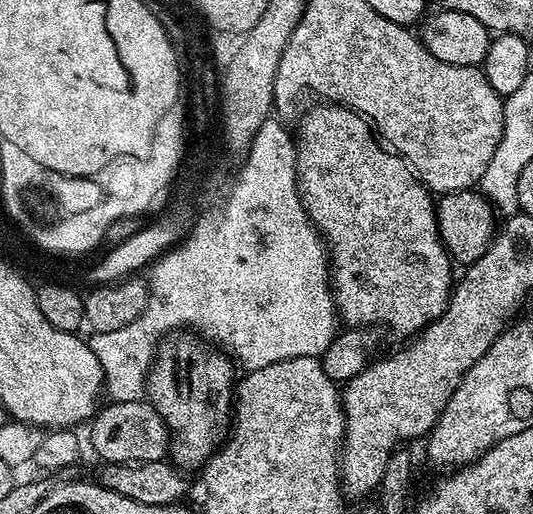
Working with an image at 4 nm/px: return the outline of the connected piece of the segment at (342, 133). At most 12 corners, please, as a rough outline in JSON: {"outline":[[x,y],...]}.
{"outline":[[369,120],[295,127],[297,191],[353,329],[416,336],[455,267],[434,192]]}

